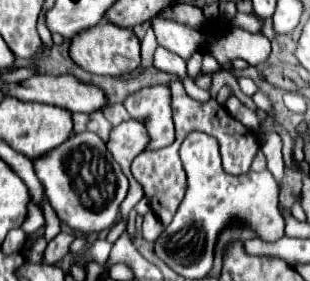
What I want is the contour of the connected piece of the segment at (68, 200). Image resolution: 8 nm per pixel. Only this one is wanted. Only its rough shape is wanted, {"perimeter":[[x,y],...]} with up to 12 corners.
{"perimeter":[[97,134],[33,166],[59,220],[113,226],[129,184]]}

